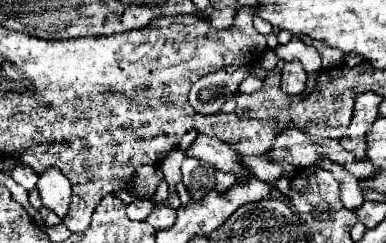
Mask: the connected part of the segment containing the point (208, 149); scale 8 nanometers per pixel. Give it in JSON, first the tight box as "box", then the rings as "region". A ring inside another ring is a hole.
{"box":[185,134,249,174],"region":[[[199,134],[195,142],[187,148],[185,156],[199,156],[199,160],[208,163],[216,171],[237,174],[249,174],[238,158],[241,156],[235,152],[233,146],[227,146],[225,142],[219,142],[217,138],[209,138],[205,134]]]}

